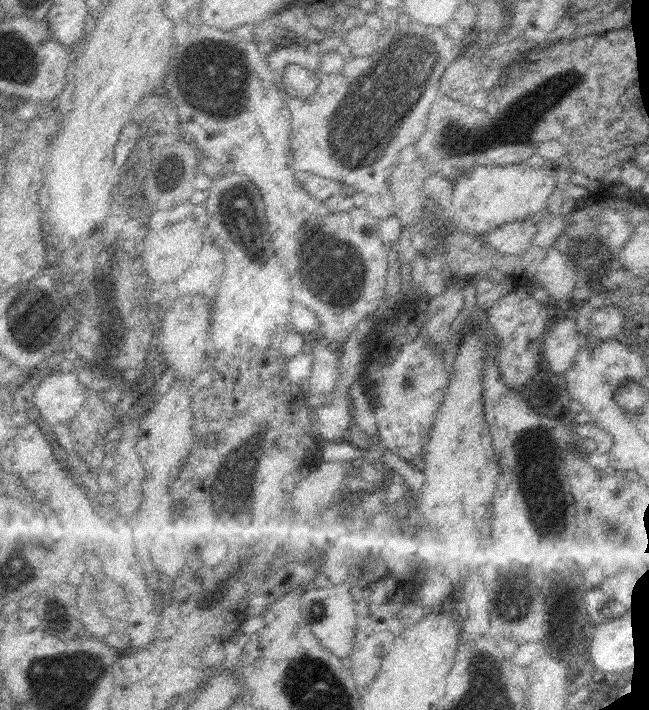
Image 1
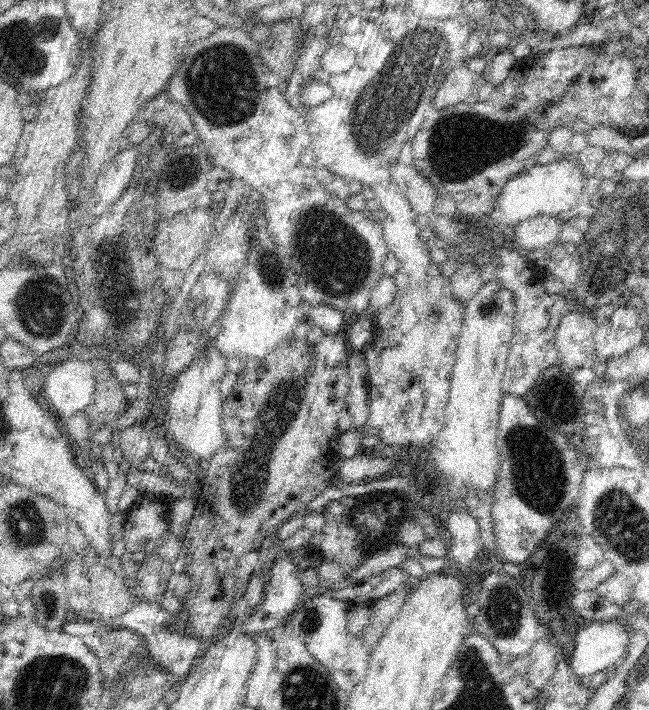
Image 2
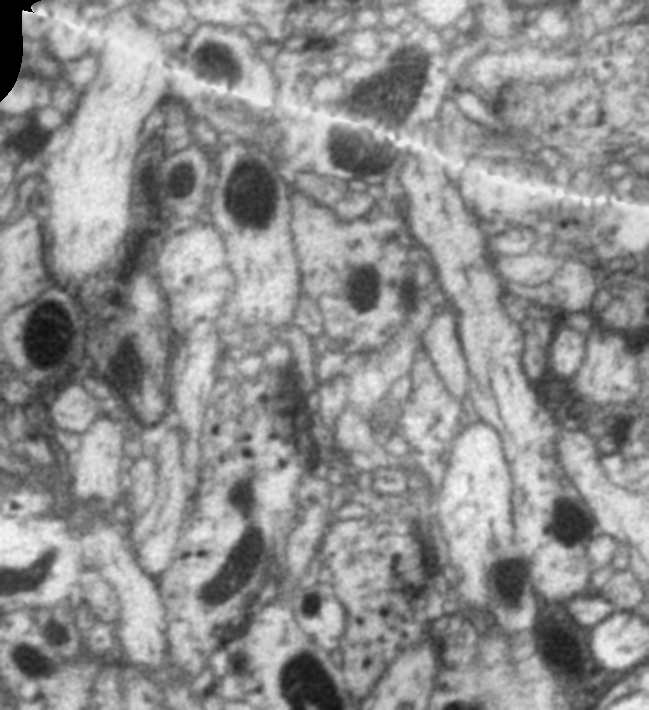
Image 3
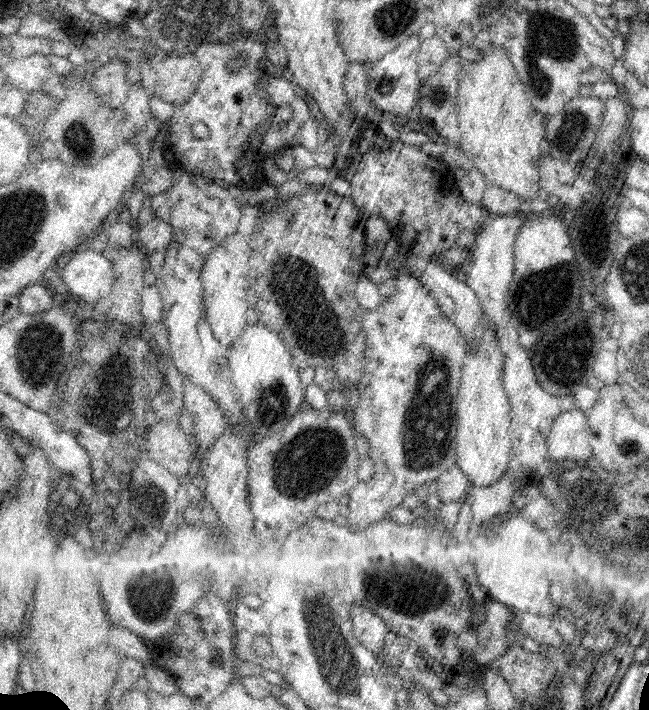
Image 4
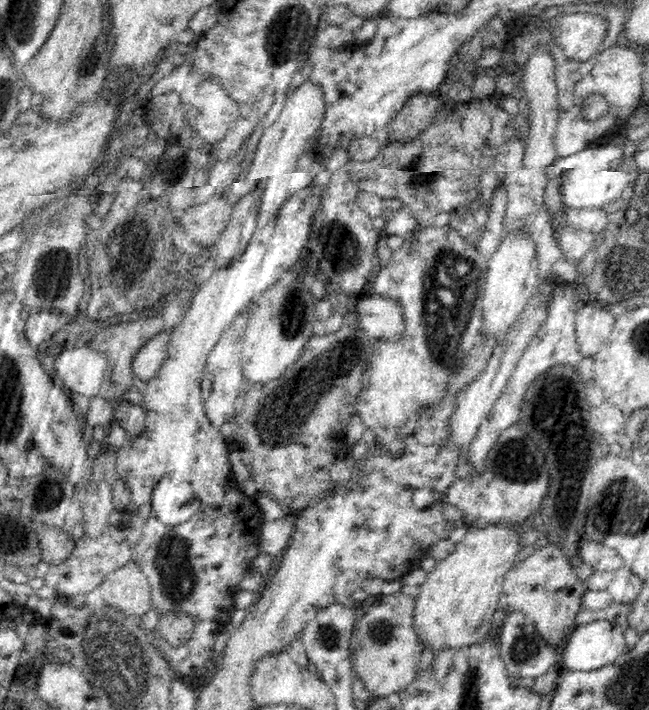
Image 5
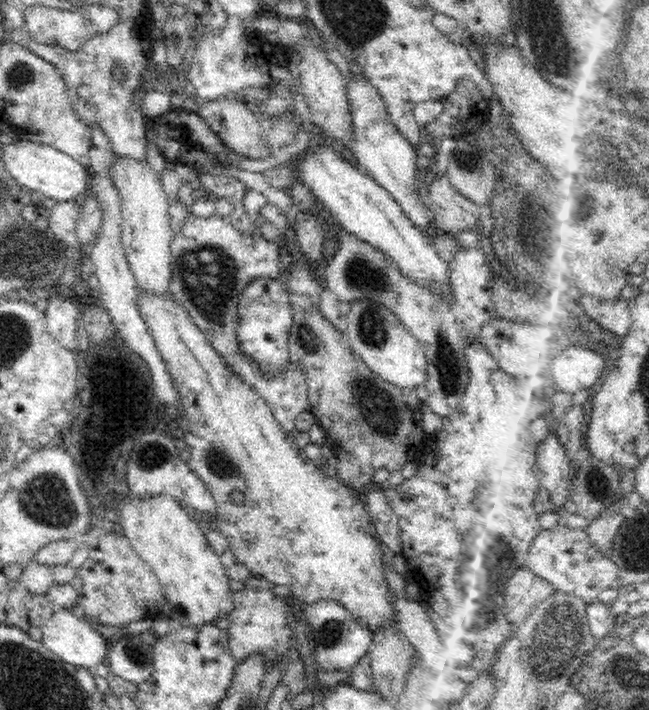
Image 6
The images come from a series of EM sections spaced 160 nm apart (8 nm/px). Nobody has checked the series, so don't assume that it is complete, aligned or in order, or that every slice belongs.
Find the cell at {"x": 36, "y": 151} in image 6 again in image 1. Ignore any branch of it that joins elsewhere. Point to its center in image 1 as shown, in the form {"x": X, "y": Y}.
{"x": 493, "y": 196}

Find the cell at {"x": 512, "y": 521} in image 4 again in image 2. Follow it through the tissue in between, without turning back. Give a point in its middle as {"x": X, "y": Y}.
{"x": 542, "y": 230}

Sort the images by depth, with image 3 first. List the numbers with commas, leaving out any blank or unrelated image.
3, 1, 2, 4, 5, 6

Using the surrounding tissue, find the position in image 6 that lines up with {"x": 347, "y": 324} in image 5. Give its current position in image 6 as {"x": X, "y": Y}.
{"x": 314, "y": 318}

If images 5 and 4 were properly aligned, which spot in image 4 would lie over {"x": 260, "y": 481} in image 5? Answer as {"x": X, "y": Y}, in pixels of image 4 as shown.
{"x": 286, "y": 215}

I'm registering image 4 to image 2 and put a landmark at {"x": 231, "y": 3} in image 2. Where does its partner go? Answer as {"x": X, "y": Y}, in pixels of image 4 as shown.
{"x": 144, "y": 675}

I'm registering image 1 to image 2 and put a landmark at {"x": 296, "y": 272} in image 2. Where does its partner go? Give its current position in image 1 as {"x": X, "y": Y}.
{"x": 286, "y": 272}

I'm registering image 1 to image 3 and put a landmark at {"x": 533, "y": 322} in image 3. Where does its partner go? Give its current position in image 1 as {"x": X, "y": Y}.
{"x": 517, "y": 320}

